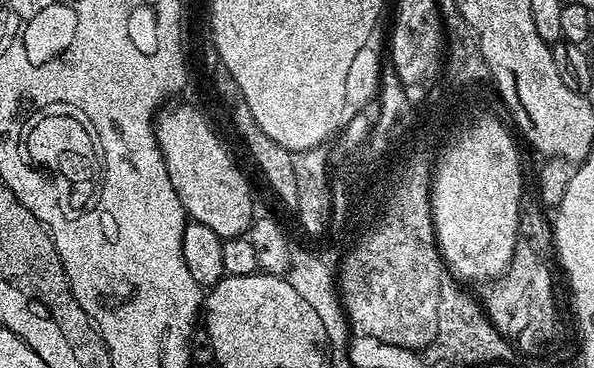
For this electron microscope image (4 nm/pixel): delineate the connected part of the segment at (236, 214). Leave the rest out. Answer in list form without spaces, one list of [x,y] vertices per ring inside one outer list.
[[[175,105],[160,109],[155,120],[155,135],[167,165],[169,180],[181,204],[187,209],[188,219],[205,224],[205,228],[213,228],[213,232],[217,232],[217,236],[222,239],[246,235],[251,229],[256,211],[254,212],[255,202],[251,199],[251,186],[247,183],[242,168],[235,163],[235,158],[227,151],[226,144],[215,135],[214,128],[207,123],[206,116],[197,107]]]

